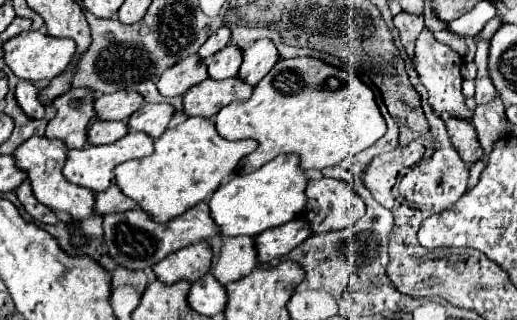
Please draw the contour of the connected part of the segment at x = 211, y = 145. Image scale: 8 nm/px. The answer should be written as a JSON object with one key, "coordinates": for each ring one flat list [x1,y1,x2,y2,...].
{"coordinates":[[204,117,186,119,182,125,164,131,154,141,154,153,144,159,120,163,114,169,116,185,138,203,154,221,170,221,196,203,206,201,230,175,242,157,256,149,254,139,226,141,216,133,214,121]]}

